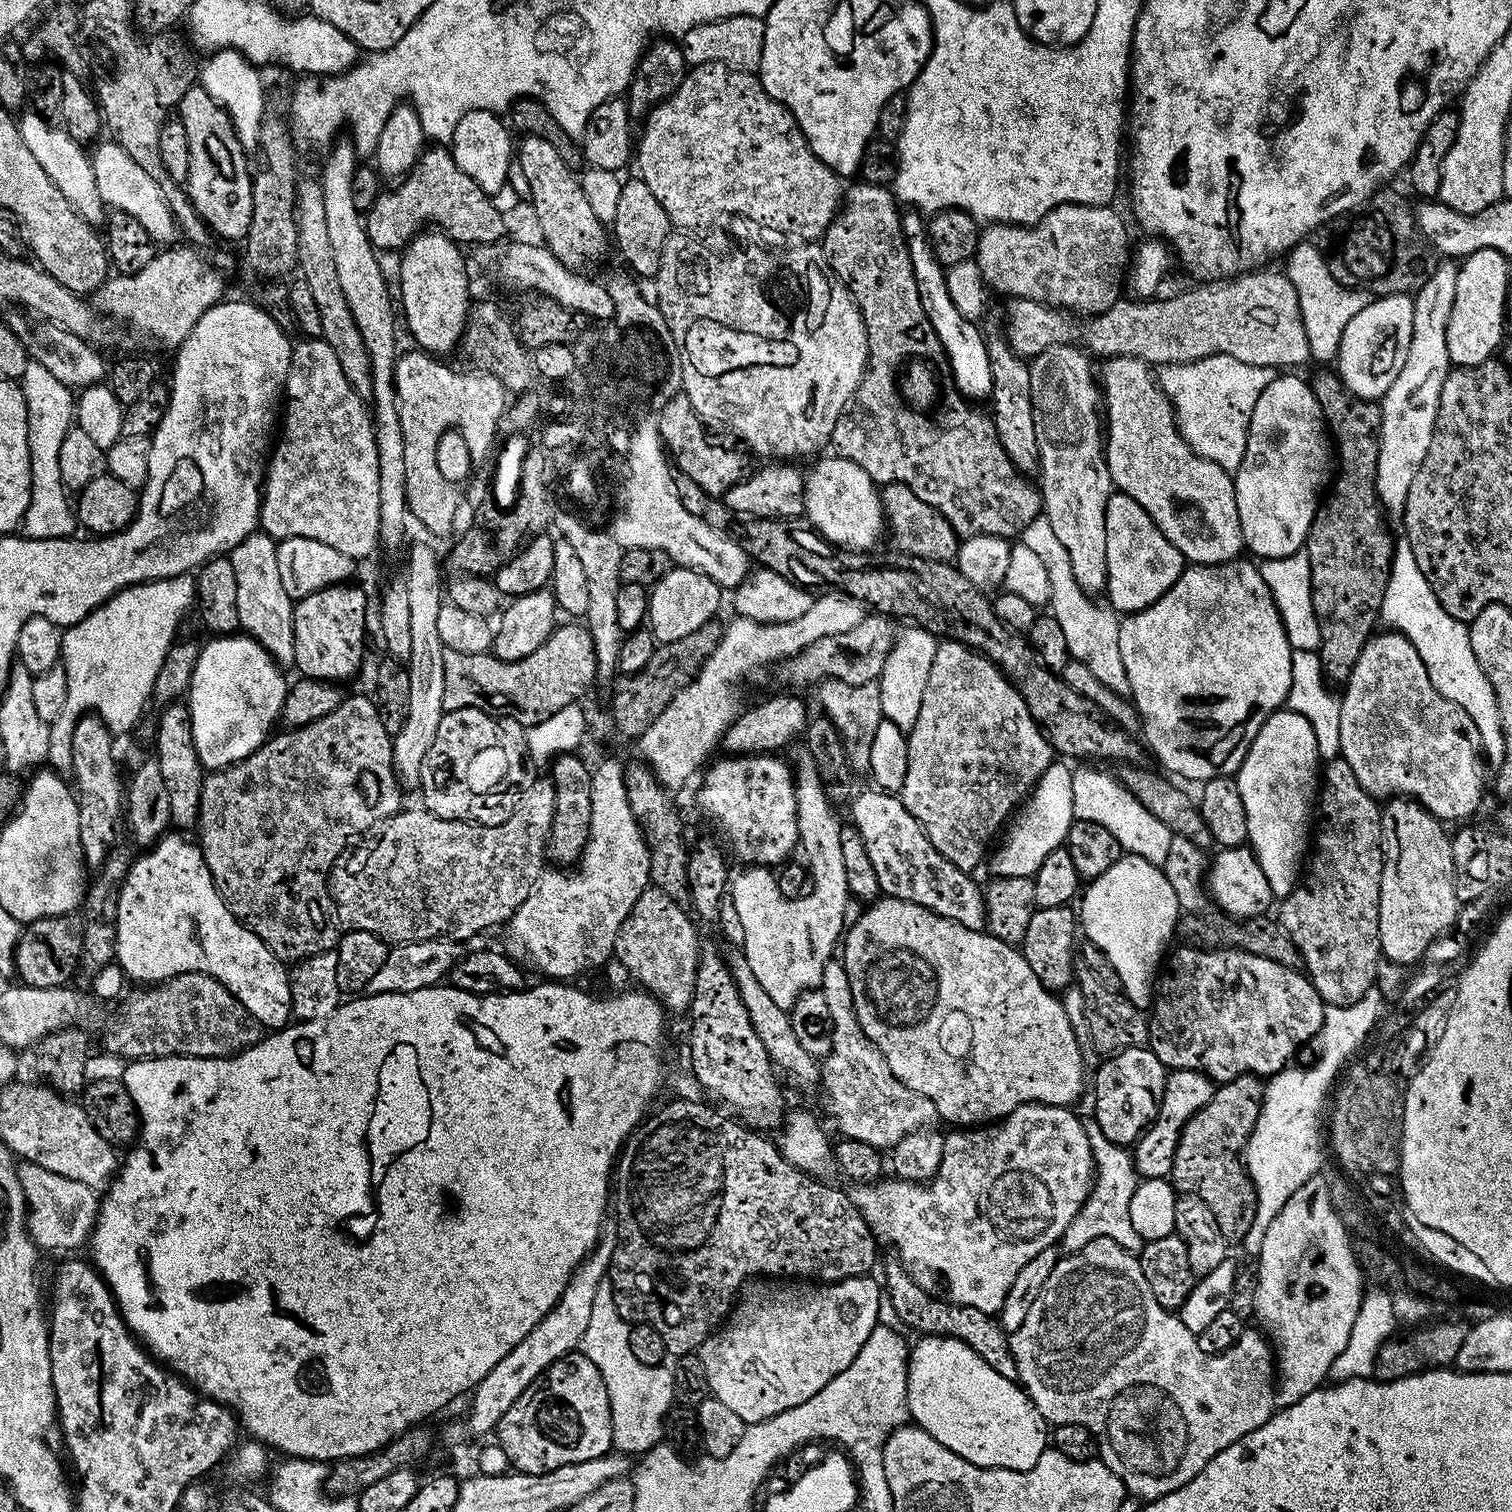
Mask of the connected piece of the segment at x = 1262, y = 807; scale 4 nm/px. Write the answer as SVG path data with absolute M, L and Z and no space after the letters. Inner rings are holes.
M1281 710L1264 723L1262 730L1258 730L1240 771L1235 775L1248 823L1247 843L1256 856L1258 866L1262 866L1262 874L1266 874L1266 882L1270 882L1270 890L1277 901L1285 900L1296 887L1301 875L1300 859L1304 856L1304 847L1307 844L1309 847L1310 844L1308 819L1314 816L1314 801L1318 796L1318 773L1321 768L1318 742L1315 741L1310 722L1300 713Z

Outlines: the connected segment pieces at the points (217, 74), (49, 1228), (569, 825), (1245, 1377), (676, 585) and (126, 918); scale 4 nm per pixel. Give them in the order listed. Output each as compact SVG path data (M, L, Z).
M221 48L213 51L205 64L198 68L198 84L228 111L230 122L238 134L238 142L246 150L256 150L260 147L260 131L264 121L266 105L264 105L264 84L260 81L261 69L246 59L235 48Z
M27 1162L19 1165L20 1181L26 1205L26 1227L37 1249L80 1248L89 1243L92 1227L98 1211L97 1189L74 1182L74 1178L62 1178L51 1170Z
M575 751L563 752L551 761L550 779L554 786L554 822L550 822L550 834L546 856L556 866L572 866L580 855L590 834L590 814L592 813L592 773L591 767L584 765L582 757Z
M1096 1238L1094 1242L1088 1242L1082 1246L1082 1250L1061 1255L1060 1260L1050 1270L1050 1278L1046 1278L1046 1286L1042 1286L1042 1294L1034 1298L1034 1306L1030 1306L1026 1319L1022 1326L1018 1326L1016 1332L1011 1333L1012 1353L1016 1362L1019 1383L1032 1400L1032 1405L1042 1414L1042 1418L1049 1425L1077 1424L1086 1426L1097 1441L1108 1443L1108 1448L1116 1456L1103 1457L1107 1468L1119 1469L1124 1476L1125 1489L1133 1497L1141 1501L1157 1500L1190 1482L1210 1462L1210 1458L1217 1456L1226 1446L1238 1442L1246 1434L1258 1430L1277 1411L1276 1385L1274 1377L1278 1368L1274 1363L1274 1348L1266 1339L1265 1333L1260 1330L1246 1330L1242 1338L1229 1352L1222 1356L1206 1354L1198 1346L1197 1333L1186 1330L1186 1326L1180 1321L1179 1315L1167 1312L1162 1306L1158 1306L1158 1298L1154 1298L1154 1290L1150 1290L1150 1282L1146 1282L1146 1274L1142 1274L1139 1255L1114 1242L1110 1238Z
M673 567L651 586L652 597L648 600L648 620L650 631L660 644L669 644L686 634L694 634L704 623L713 619L714 612L720 608L722 589L706 574L695 572L692 568Z
M165 834L161 836L160 839L147 850L141 851L144 853L142 853L137 860L135 857L135 859L131 861L128 876L124 879L123 886L120 887L120 897L118 898L118 910L116 911L115 963L120 965L123 975L127 977L127 979L129 976L130 979L136 980L132 982L140 986L159 984L161 980L169 980L171 976L186 974L187 972L206 972L218 982L222 982L222 986L226 986L226 990L230 990L230 994L234 994L234 998L238 998L238 1002L242 1002L242 1006L246 1006L246 1010L250 1010L250 1014L254 1014L254 1018L258 1018L258 1022L263 1024L265 1029L279 1030L285 1027L292 1016L292 999L290 998L290 982L288 981L290 972L286 967L285 961L276 957L276 955L226 907L224 899L220 897L220 892L216 889L214 878L206 866L204 856L200 852L199 847L197 847L193 841L191 844L191 842L184 837L187 835L172 835L173 834Z

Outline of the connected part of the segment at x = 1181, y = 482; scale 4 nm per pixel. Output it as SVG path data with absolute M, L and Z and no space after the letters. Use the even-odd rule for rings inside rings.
M1114 356L1105 359L1103 364L1104 369L1099 369L1098 380L1102 385L1102 416L1106 421L1104 457L1113 485L1134 498L1134 502L1138 502L1138 506L1150 514L1158 530L1166 534L1169 542L1183 554L1185 561L1193 565L1211 566L1237 559L1245 551L1244 535L1238 518L1236 485L1229 469L1203 460L1185 442L1176 426L1176 411L1145 360Z

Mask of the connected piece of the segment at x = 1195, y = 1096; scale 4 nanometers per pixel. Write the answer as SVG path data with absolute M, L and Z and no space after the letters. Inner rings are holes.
M1174 1068L1165 1075L1158 1114L1131 1149L1132 1164L1136 1167L1137 1177L1146 1180L1163 1180L1171 1177L1174 1152L1178 1150L1178 1138L1186 1122L1190 1122L1190 1118L1194 1118L1194 1114L1198 1114L1198 1110L1202 1110L1206 1102L1210 1102L1213 1091L1214 1081L1204 1072Z

